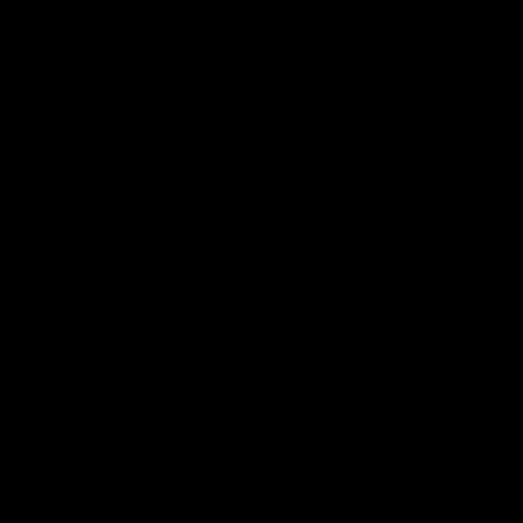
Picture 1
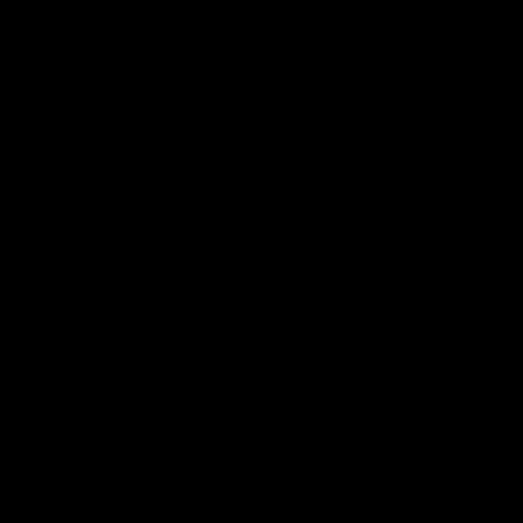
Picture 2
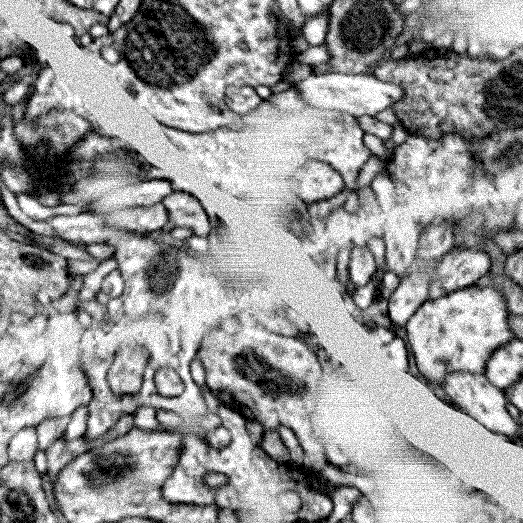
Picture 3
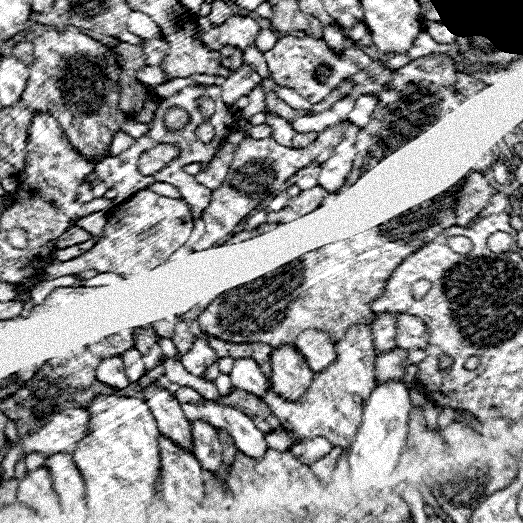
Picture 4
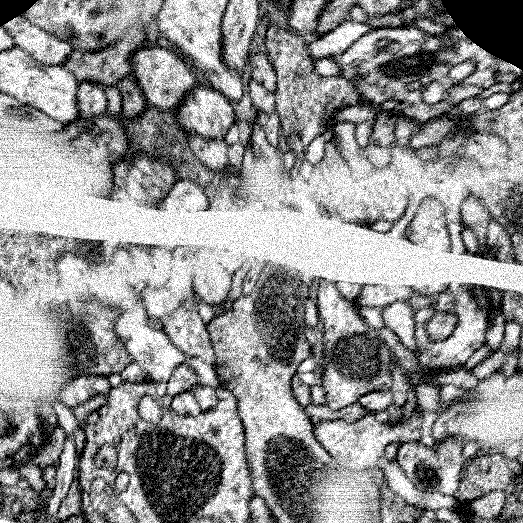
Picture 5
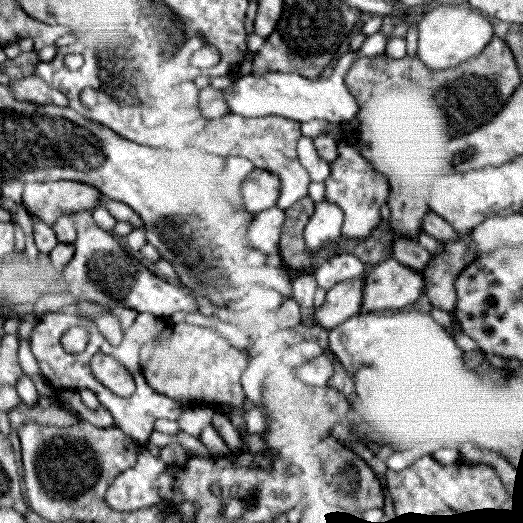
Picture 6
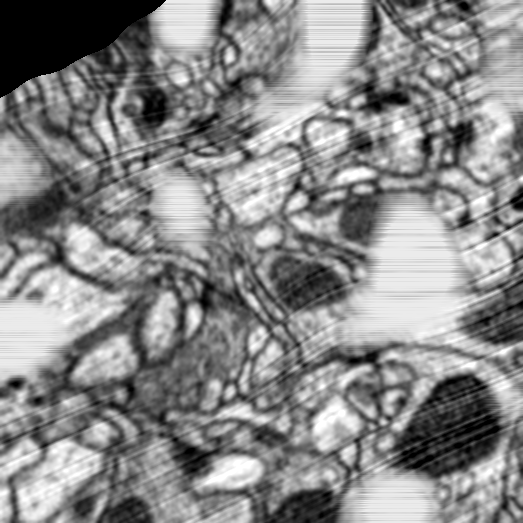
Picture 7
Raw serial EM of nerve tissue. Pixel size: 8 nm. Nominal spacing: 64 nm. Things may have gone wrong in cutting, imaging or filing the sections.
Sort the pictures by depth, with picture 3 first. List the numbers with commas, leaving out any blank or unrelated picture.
3, 4, 6, 5, 7

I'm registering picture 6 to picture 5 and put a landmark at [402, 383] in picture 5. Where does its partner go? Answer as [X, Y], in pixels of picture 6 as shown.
[61, 281]

